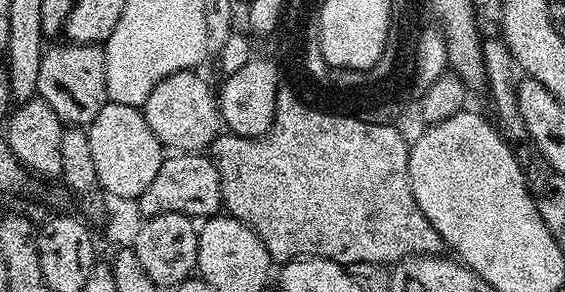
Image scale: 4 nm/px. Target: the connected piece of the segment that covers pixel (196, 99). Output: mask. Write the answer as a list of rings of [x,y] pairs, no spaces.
[[[176,71],[171,77],[159,81],[147,97],[143,108],[145,120],[162,148],[177,153],[201,153],[212,148],[217,136],[222,134],[221,110],[217,108],[214,88],[209,88],[208,81],[197,74],[201,73]]]

